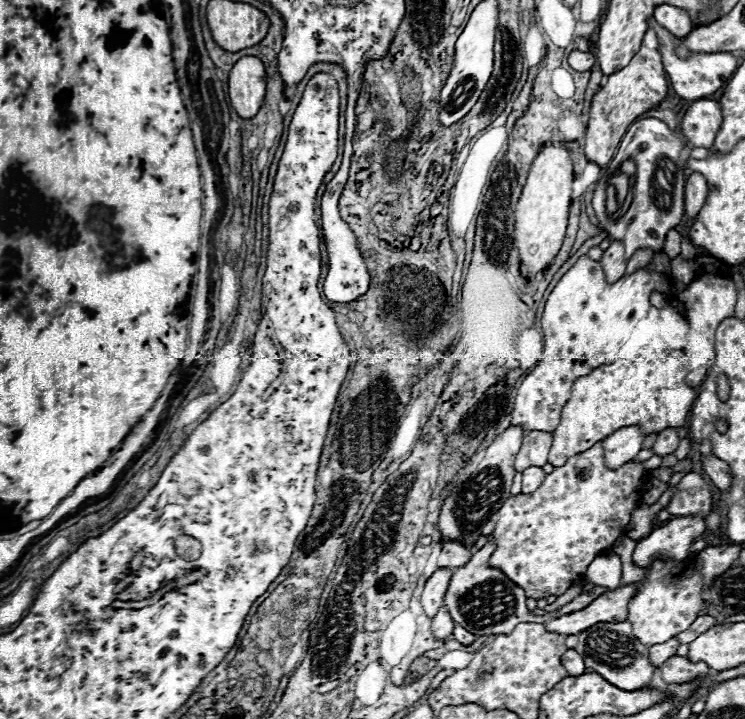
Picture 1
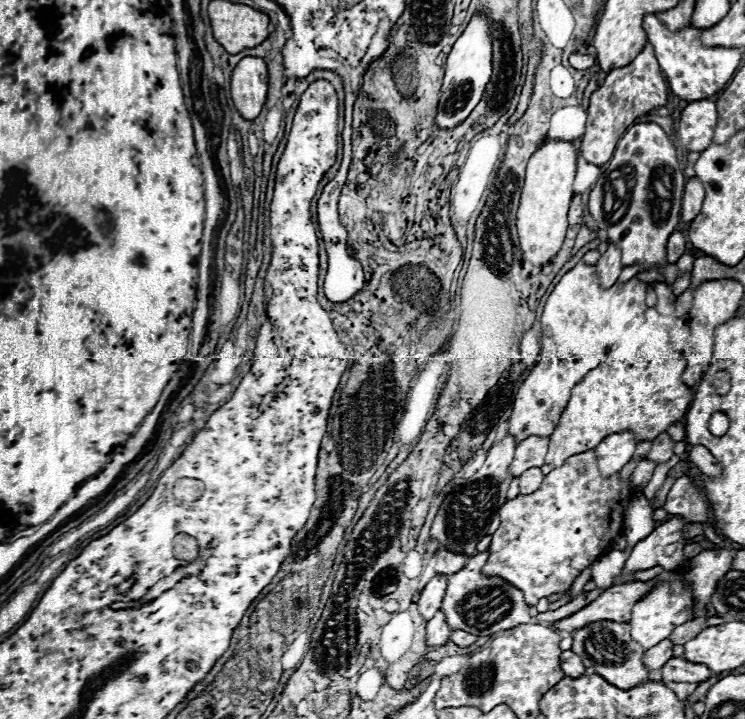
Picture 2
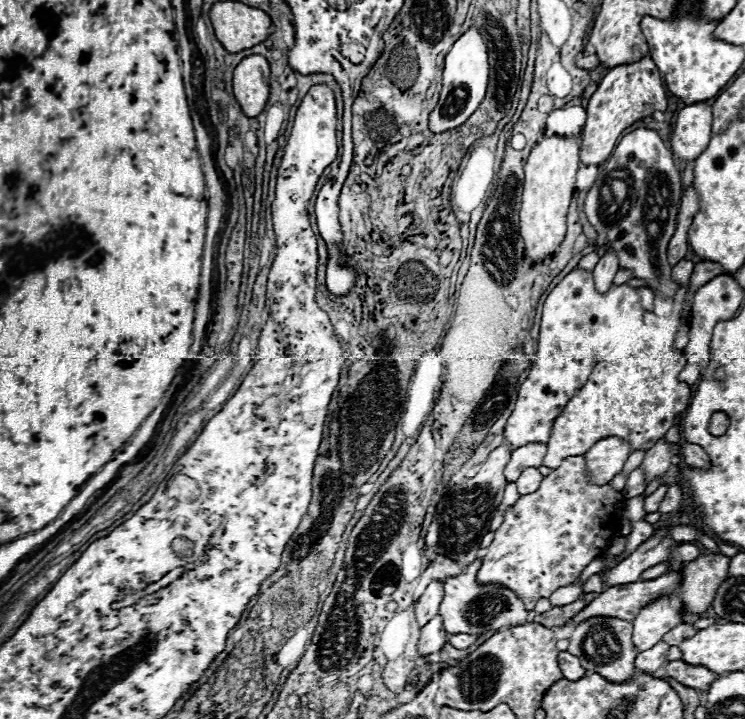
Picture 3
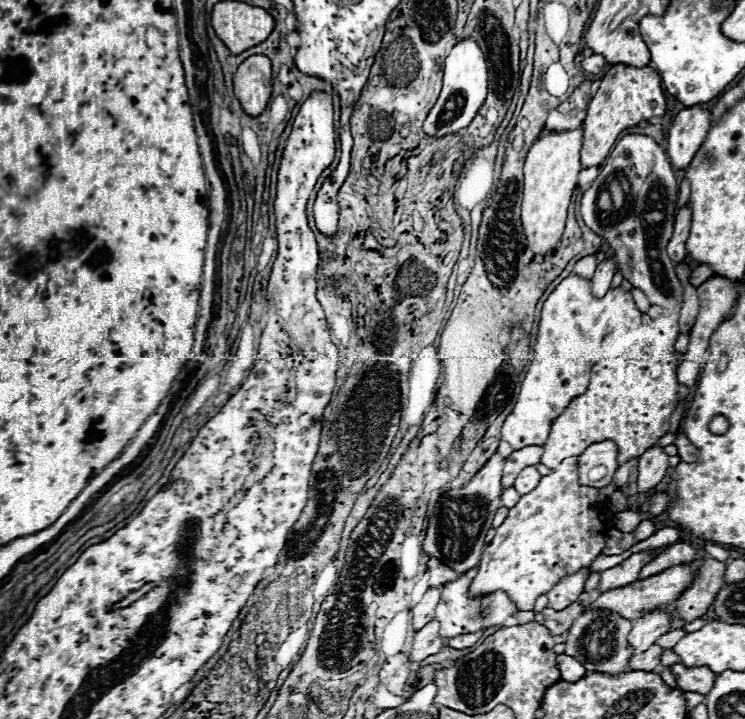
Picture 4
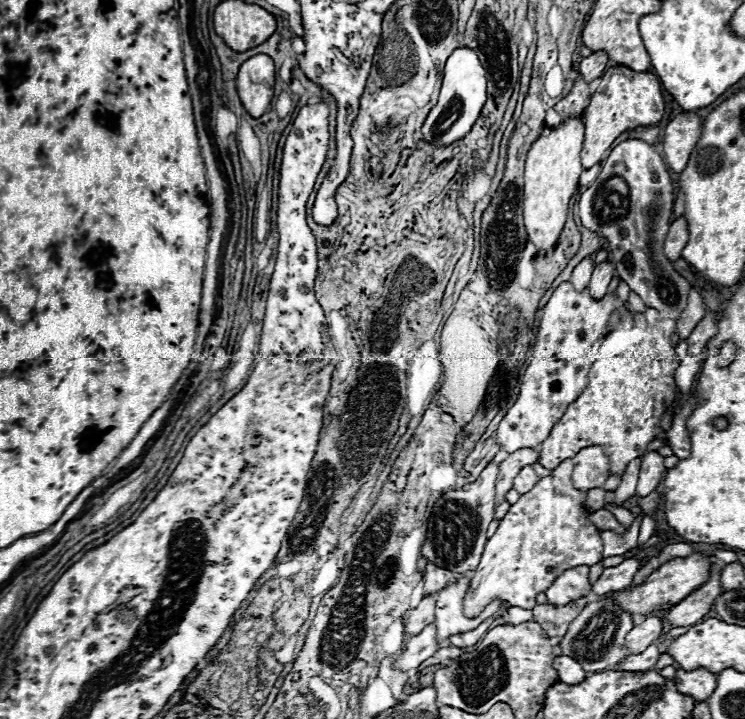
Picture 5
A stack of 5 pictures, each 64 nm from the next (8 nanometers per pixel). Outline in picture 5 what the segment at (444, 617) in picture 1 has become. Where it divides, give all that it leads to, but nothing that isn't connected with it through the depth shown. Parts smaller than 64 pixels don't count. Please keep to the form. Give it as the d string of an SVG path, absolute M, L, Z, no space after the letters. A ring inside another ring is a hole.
M430 624L418 636L412 636L406 642L404 650L396 656L396 660L392 662L392 666L396 670L402 670L402 672L418 668L426 658L430 658L440 648L436 644L436 640L434 640L434 634L436 634L436 626Z

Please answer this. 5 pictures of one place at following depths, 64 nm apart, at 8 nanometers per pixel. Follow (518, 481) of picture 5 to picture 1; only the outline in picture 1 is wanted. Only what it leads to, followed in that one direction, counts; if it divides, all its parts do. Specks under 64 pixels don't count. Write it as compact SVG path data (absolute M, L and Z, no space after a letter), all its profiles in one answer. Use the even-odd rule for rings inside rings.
M530 466L522 472L522 492L524 494L530 494L532 490L540 488L540 484L544 482L544 470L538 468L538 466Z

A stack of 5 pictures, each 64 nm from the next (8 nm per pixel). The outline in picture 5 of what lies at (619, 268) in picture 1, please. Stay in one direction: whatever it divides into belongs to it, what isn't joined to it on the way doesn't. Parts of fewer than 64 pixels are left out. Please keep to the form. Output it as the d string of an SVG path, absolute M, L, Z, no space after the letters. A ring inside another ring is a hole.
M612 262L596 264L594 274L592 274L592 280L590 280L590 284L588 284L588 290L590 290L592 298L596 298L596 300L604 298L606 288L608 288L612 276L614 276L614 266L612 266Z

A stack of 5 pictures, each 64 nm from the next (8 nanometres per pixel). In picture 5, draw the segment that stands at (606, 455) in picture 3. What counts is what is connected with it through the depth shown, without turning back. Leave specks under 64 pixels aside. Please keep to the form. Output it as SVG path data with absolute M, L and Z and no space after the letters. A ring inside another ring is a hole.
M590 446L580 450L574 458L574 472L572 484L576 490L590 490L598 488L608 478L608 458L600 446Z

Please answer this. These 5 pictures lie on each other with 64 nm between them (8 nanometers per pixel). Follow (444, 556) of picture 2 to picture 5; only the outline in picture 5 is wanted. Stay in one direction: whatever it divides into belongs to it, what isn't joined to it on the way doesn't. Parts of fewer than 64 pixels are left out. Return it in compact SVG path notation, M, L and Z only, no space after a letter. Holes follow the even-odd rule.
M428 564L426 570L424 570L424 596L440 592L454 578L456 578L456 574L452 574L450 570L444 570L444 568L438 568L434 564Z

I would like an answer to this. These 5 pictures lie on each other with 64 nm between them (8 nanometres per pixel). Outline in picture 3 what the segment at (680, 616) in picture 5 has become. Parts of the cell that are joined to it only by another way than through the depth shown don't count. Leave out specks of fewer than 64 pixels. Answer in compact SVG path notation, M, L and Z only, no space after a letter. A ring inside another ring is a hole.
M704 554L682 566L682 582L678 588L678 598L684 602L688 614L702 614L712 604L720 582L728 578L728 556Z

